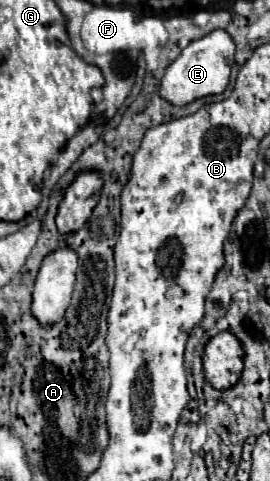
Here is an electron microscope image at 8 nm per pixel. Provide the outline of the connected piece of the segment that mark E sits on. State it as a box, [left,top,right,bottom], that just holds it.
[160,30,236,106]

